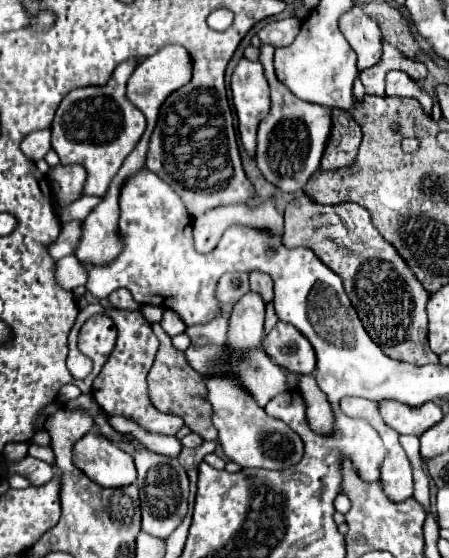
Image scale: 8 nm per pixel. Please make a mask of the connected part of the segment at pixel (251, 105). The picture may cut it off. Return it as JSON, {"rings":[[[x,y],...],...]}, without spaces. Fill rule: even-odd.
{"rings":[[[240,58],[236,64],[232,78],[232,102],[238,116],[238,132],[242,146],[250,158],[256,156],[256,128],[260,120],[268,114],[270,94],[268,82],[264,78],[264,70],[260,62],[252,62]]]}

